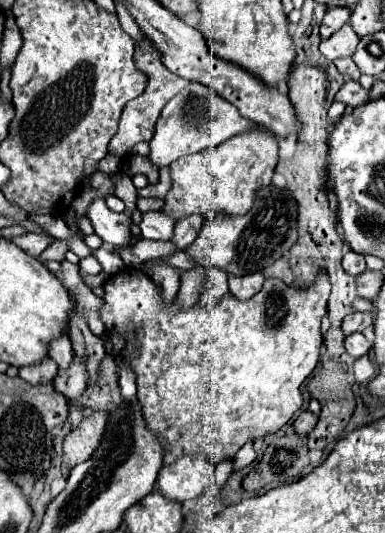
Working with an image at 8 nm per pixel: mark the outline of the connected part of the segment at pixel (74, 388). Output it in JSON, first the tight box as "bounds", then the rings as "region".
{"bounds":[54,358,86,400],"region":[[[78,358],[72,360],[70,374],[58,374],[58,378],[54,380],[54,388],[62,396],[66,396],[66,400],[76,400],[84,394],[84,390],[86,390],[86,370],[82,370],[82,362],[78,362]]]}

